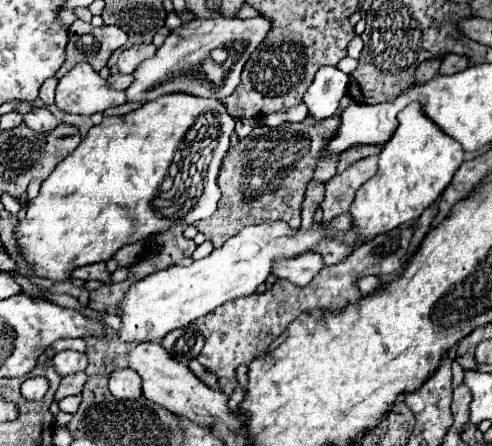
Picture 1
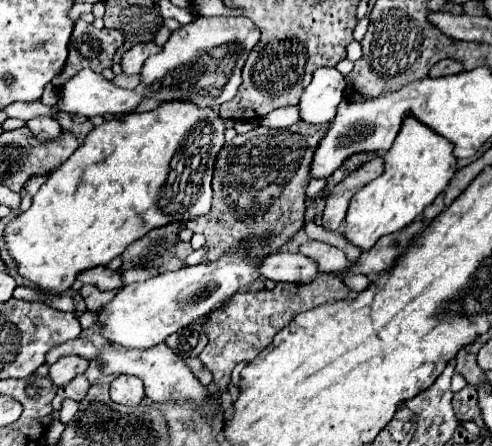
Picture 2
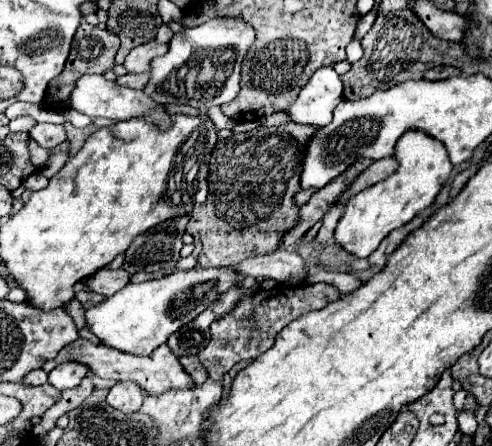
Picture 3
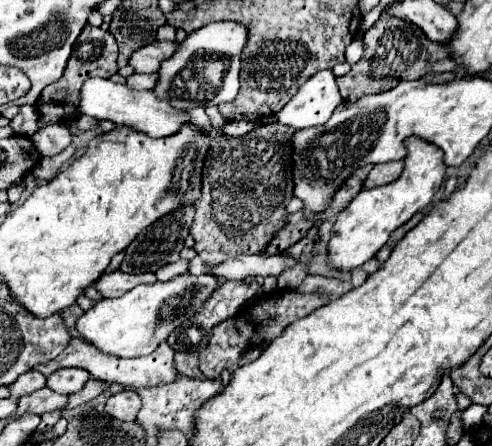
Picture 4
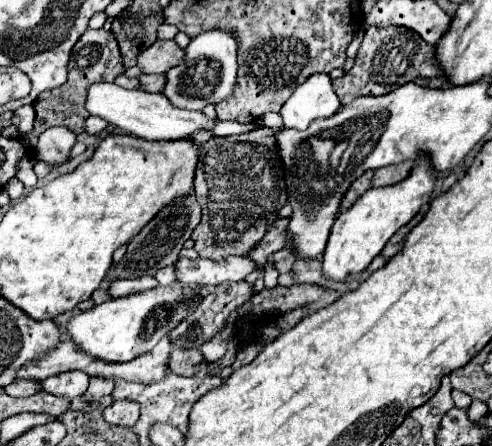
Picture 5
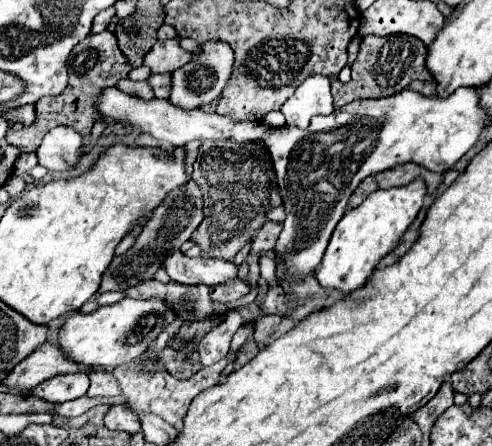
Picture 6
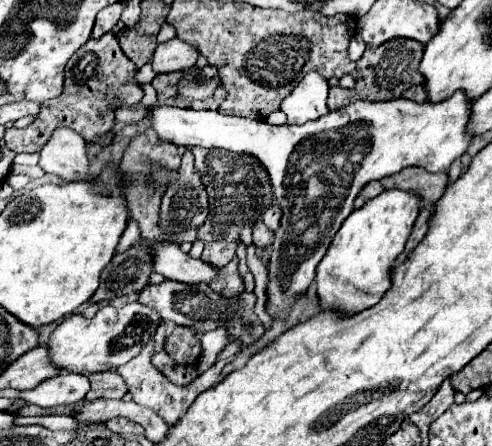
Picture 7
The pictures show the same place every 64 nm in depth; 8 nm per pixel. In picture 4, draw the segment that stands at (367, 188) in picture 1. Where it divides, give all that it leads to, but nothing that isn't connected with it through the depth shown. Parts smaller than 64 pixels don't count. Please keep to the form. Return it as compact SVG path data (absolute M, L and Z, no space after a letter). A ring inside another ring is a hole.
M410 136L404 140L408 148L408 156L404 158L402 174L384 186L376 186L372 190L362 190L336 218L332 228L332 238L328 242L330 248L330 262L338 270L354 270L366 260L374 258L374 254L386 244L390 232L398 226L406 224L416 212L426 208L434 194L440 190L446 174L446 164L442 158L440 148L420 140L418 136Z

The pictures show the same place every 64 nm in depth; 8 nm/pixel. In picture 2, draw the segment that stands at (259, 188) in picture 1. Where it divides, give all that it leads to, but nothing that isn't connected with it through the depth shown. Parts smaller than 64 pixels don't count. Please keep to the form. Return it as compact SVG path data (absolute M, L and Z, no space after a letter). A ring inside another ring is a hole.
M300 122L286 132L262 130L262 126L258 126L248 134L238 134L232 144L224 146L220 156L216 158L216 172L212 180L212 210L204 220L194 218L186 222L186 228L206 236L208 254L204 256L204 260L216 260L226 248L238 244L242 238L264 232L274 232L274 238L264 250L272 254L282 244L292 240L296 232L302 230L306 186L310 182L310 164L316 152L316 144L320 144L324 132L328 132L328 124L312 126ZM296 130L310 130L310 142L304 136L296 134ZM262 144L266 146L266 150L262 150ZM290 154L294 154L294 162L290 160Z

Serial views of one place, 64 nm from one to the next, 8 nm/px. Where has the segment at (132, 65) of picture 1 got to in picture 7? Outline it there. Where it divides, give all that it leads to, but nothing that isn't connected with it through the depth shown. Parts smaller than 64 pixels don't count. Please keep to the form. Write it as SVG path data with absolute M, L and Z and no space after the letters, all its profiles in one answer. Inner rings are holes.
M172 38L164 44L158 44L158 48L152 54L152 68L158 74L166 74L166 72L178 72L178 70L186 70L192 68L198 60L198 52L194 50L194 46L182 42L180 38Z

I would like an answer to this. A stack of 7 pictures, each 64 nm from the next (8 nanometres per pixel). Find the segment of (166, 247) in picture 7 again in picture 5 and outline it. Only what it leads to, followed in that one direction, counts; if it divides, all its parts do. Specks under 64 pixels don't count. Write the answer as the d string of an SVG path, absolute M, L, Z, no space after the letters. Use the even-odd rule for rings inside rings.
M228 256L218 262L204 258L178 258L176 270L180 282L216 286L222 282L244 280L252 272L264 272L264 266L258 268L258 264L250 256Z

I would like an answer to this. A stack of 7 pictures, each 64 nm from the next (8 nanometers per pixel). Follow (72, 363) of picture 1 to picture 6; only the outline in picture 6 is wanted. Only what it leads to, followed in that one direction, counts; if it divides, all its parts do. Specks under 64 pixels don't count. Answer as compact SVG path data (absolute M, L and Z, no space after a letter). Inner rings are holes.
M84 372L60 374L38 384L32 390L32 396L44 398L48 402L68 402L68 400L76 400L84 396L88 386L90 386L90 380L88 380L88 374Z

